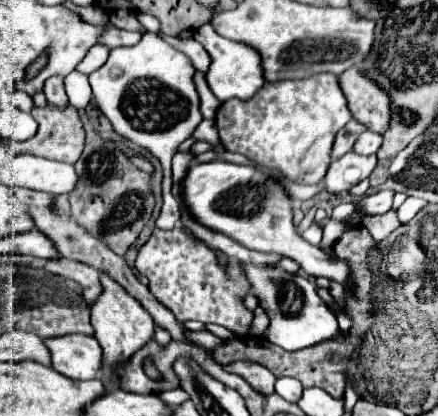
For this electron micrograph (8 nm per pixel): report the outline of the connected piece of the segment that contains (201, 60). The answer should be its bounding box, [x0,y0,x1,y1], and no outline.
[160,35,210,73]

